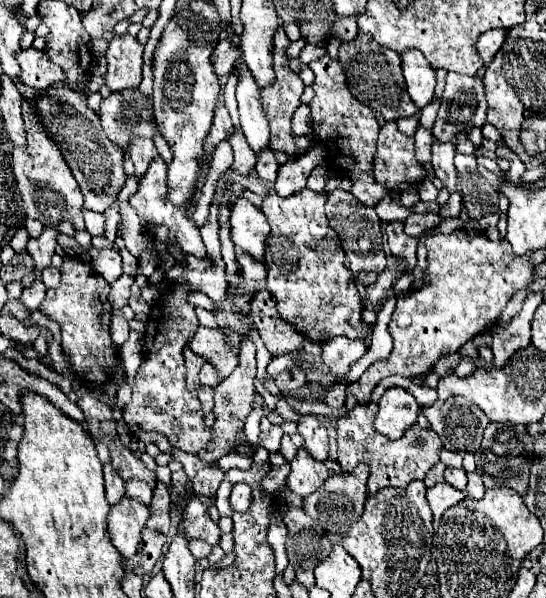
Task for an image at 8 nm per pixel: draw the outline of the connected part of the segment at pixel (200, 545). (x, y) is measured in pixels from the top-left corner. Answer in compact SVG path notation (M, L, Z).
M193 538L193 540L189 540L189 550L191 550L191 554L193 554L195 558L205 558L205 556L209 556L209 552L211 552L211 544L207 544L205 540Z

